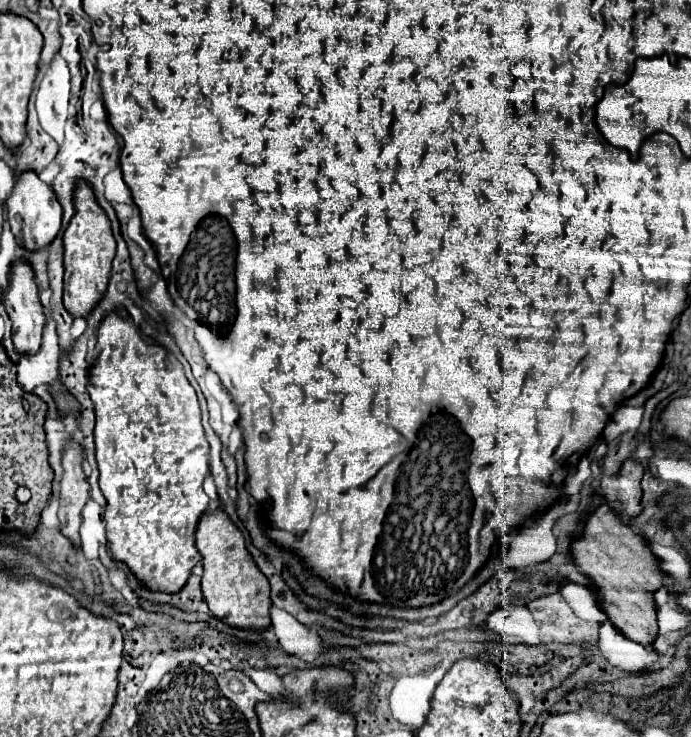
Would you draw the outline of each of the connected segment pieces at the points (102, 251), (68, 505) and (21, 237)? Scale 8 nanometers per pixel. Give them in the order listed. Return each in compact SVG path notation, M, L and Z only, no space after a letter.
M75 198L75 210L77 214L73 216L71 224L67 226L63 234L63 244L65 244L65 294L63 294L63 304L67 312L73 318L87 318L91 310L101 302L105 296L107 284L109 284L109 274L111 274L111 262L115 256L115 238L111 234L111 222L107 214L101 210L101 206L95 202L95 198Z
M71 444L63 456L63 480L61 480L61 506L59 506L59 522L61 534L71 540L75 548L81 546L79 526L81 526L81 510L89 500L89 484L83 476L81 468L81 446Z
M25 172L19 176L13 188L13 194L5 204L5 210L7 210L11 232L17 244L33 252L47 248L61 228L61 204L57 202L53 188L41 182L35 172Z

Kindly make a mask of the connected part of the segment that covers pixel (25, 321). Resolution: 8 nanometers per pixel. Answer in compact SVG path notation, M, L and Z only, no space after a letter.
M15 262L13 266L13 278L9 284L9 290L3 298L5 310L13 322L13 330L11 330L11 340L15 350L25 356L25 354L37 354L37 350L41 348L41 336L43 336L43 328L45 328L45 314L43 314L43 306L39 302L39 294L37 294L37 284L35 284L35 276L33 270L27 262Z

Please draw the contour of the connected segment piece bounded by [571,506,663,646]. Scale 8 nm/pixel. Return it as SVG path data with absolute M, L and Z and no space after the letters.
M609 506L595 510L587 520L585 532L571 546L577 568L587 574L603 596L603 610L609 620L641 646L653 646L657 640L657 604L653 592L663 586L663 570L657 556L651 552L649 542L621 522Z

